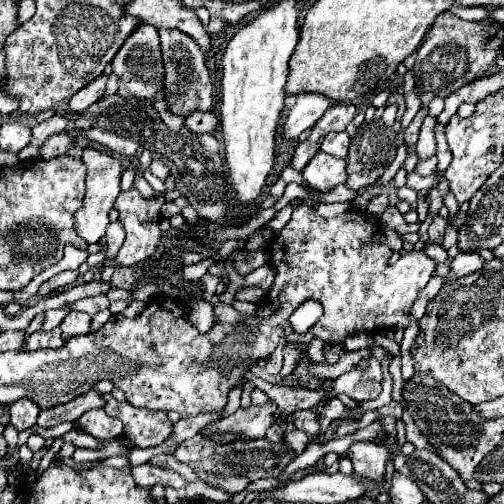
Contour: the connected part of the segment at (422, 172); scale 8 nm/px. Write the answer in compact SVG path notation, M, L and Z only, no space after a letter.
M433 156L433 158L429 158L429 160L419 162L419 164L417 164L417 168L415 168L415 172L417 172L419 176L429 176L429 174L433 174L433 172L435 172L435 168L437 168L437 156Z

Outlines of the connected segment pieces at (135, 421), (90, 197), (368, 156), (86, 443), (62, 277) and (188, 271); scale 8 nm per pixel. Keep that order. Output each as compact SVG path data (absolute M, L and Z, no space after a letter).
M107 396L107 404L103 410L123 422L123 436L135 442L135 446L139 448L159 446L169 438L173 430L173 424L169 422L165 412L135 408L129 402L117 402L113 396Z
M95 148L83 150L83 162L87 166L87 194L83 200L83 208L77 212L77 232L83 236L83 240L87 240L87 244L93 244L105 236L109 224L109 210L113 208L113 202L121 192L119 180L123 174L123 162Z
M381 120L363 122L351 136L347 156L347 186L359 190L375 184L393 162L395 132Z
M72 429L63 436L64 443L75 444L78 448L101 449L104 443L82 431Z
M71 270L61 272L61 274L57 274L57 276L49 278L47 282L43 282L43 284L41 284L41 288L39 288L39 294L41 294L41 296L53 294L53 292L57 292L57 290L65 288L67 284L73 284L73 282L77 280L77 276L79 276L79 272L71 272Z
M205 258L197 264L191 264L191 266L185 266L185 272L183 272L183 278L193 282L193 280L199 280L201 276L205 274Z

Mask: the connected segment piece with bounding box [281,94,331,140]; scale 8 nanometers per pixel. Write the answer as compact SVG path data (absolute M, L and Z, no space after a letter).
M301 94L297 96L297 104L289 110L289 116L283 124L283 140L297 140L299 134L307 128L313 128L315 122L325 114L331 106L331 100L317 94Z

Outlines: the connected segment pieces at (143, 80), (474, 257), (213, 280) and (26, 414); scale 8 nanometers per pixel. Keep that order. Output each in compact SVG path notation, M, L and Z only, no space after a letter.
M137 24L137 28L127 36L125 44L113 58L113 72L119 76L119 90L121 96L137 96L153 100L157 92L163 90L163 64L161 64L161 50L159 50L159 34L157 28L151 24Z
M471 252L471 254L457 254L451 262L451 272L447 276L447 280L453 280L453 278L461 278L461 276L467 276L471 272L475 272L477 268L483 268L485 260L477 254L477 252Z
M206 273L200 280L204 286L203 299L210 303L213 296L216 294L216 286L221 282L221 279L218 276L212 276Z
M21 398L21 400L17 400L15 404L9 404L11 424L13 424L17 430L27 430L27 428L35 426L39 410L41 410L41 408L37 408L37 404L33 404L33 400Z

